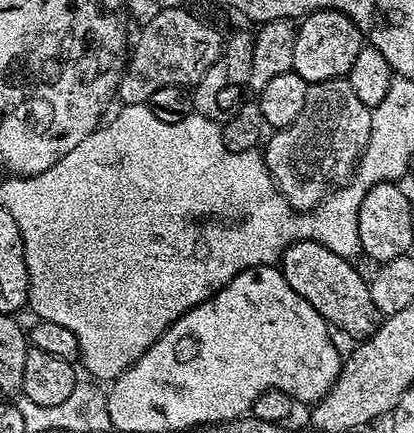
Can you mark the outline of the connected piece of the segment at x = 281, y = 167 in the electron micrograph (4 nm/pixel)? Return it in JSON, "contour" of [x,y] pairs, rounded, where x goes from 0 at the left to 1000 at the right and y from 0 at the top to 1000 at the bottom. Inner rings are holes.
{"contour":[[[843,178],[751,189],[739,201],[725,268],[655,312],[638,344],[638,372],[669,423],[669,443],[713,478],[749,480],[790,446],[785,420],[816,425],[843,413],[860,381],[860,358],[894,316],[894,254],[870,240],[860,212],[850,212]],[[700,409],[742,411],[749,420],[681,420]]]}

